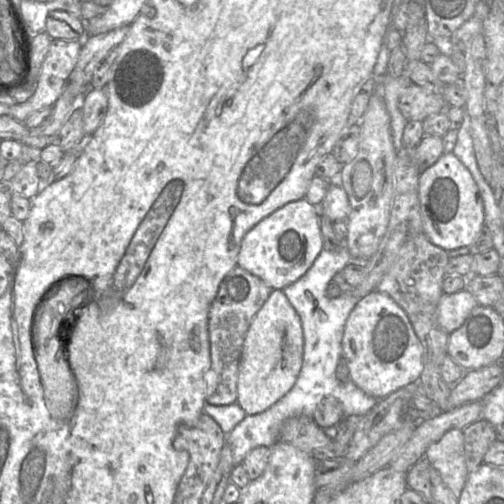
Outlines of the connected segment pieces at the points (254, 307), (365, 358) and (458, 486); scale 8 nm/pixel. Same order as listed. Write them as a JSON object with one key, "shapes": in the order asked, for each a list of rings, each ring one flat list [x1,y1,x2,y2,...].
{"shapes":[[[236,266,221,281,208,314,211,365,205,372,207,403,229,405,236,402,238,371,245,336,272,290,263,280,240,266]],[[377,290,360,298,351,311,345,324,342,348,351,381,377,399,418,383,423,371,422,345,407,314,393,298]],[[463,430,447,431,427,448,425,458,439,472,453,494,459,498,469,474,465,462]]]}

